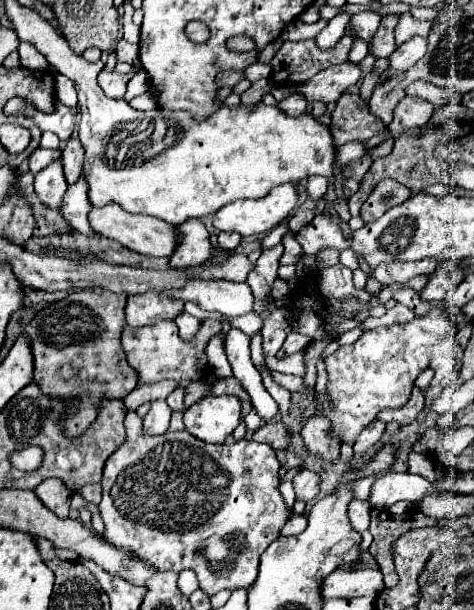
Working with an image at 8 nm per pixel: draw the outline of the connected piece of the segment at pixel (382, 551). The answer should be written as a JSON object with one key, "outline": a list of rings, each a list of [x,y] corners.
{"outline":[[[376,509],[372,511],[370,533],[374,535],[374,541],[370,545],[370,553],[378,561],[380,571],[384,573],[386,588],[392,588],[399,582],[392,551],[390,551],[394,539],[398,539],[398,535],[410,529],[420,529],[420,527],[430,527],[430,525],[434,525],[434,519],[422,515],[418,509],[412,509],[410,513],[404,513],[404,515],[390,515],[388,511],[376,511]]]}

